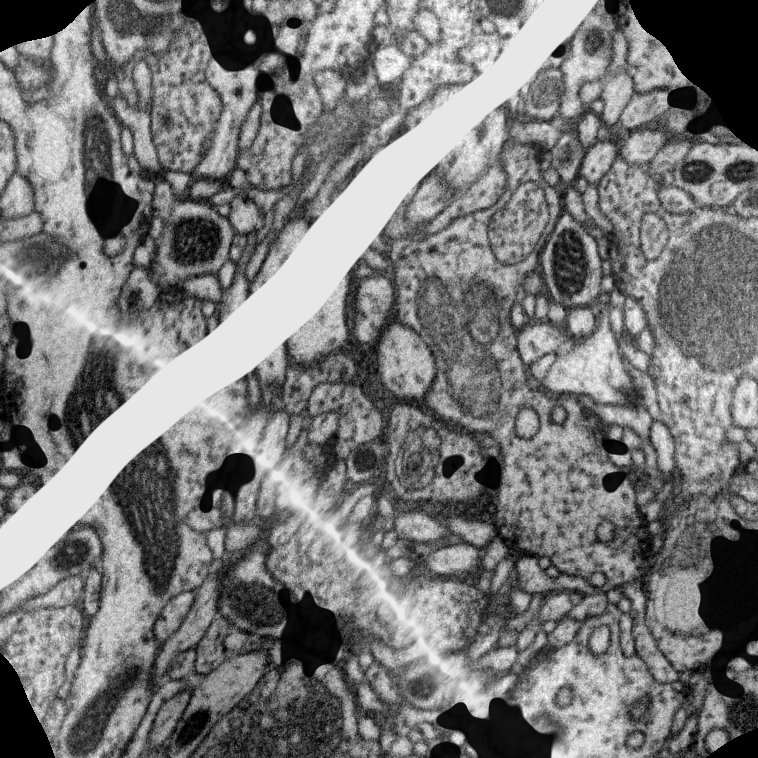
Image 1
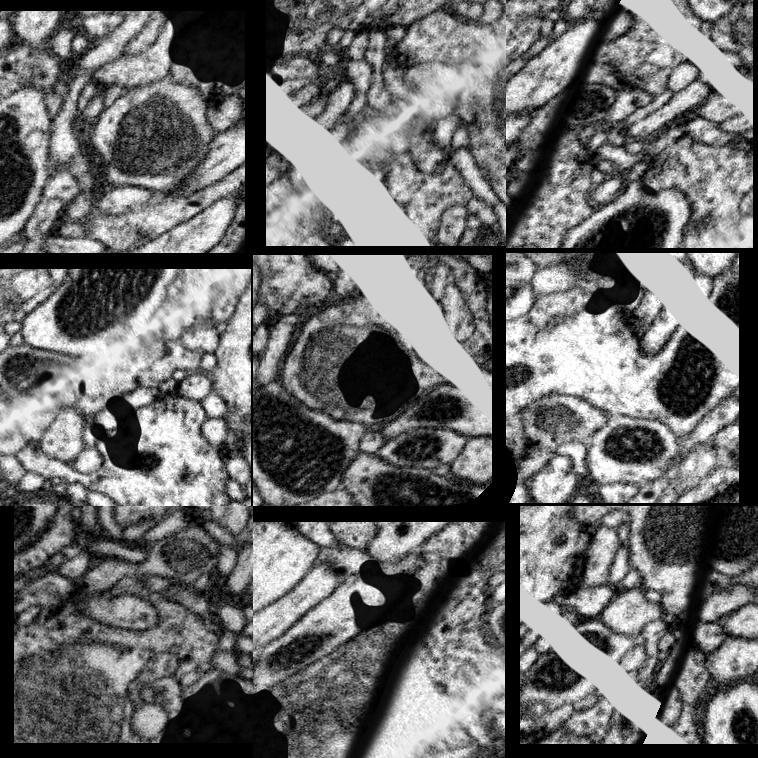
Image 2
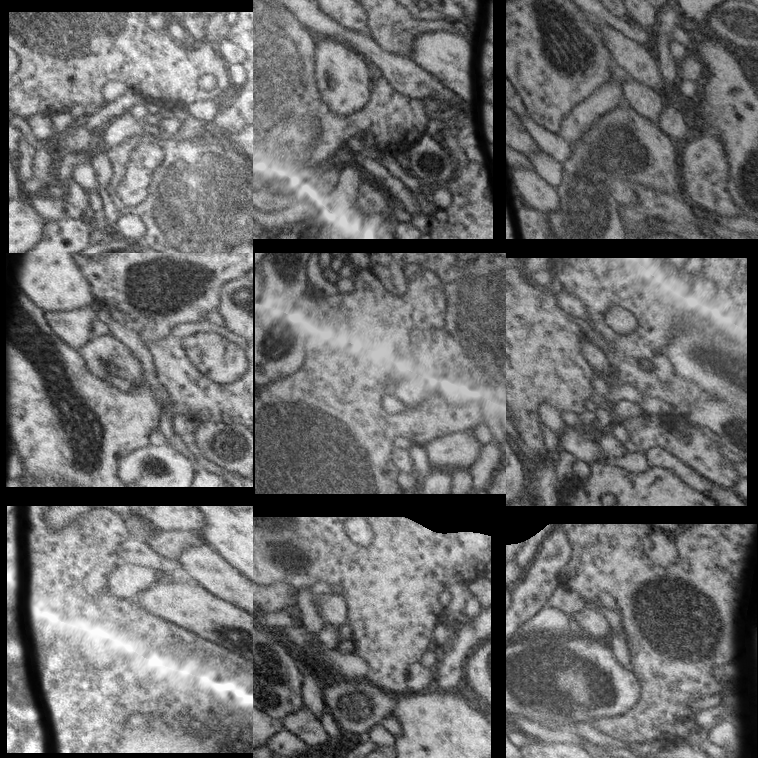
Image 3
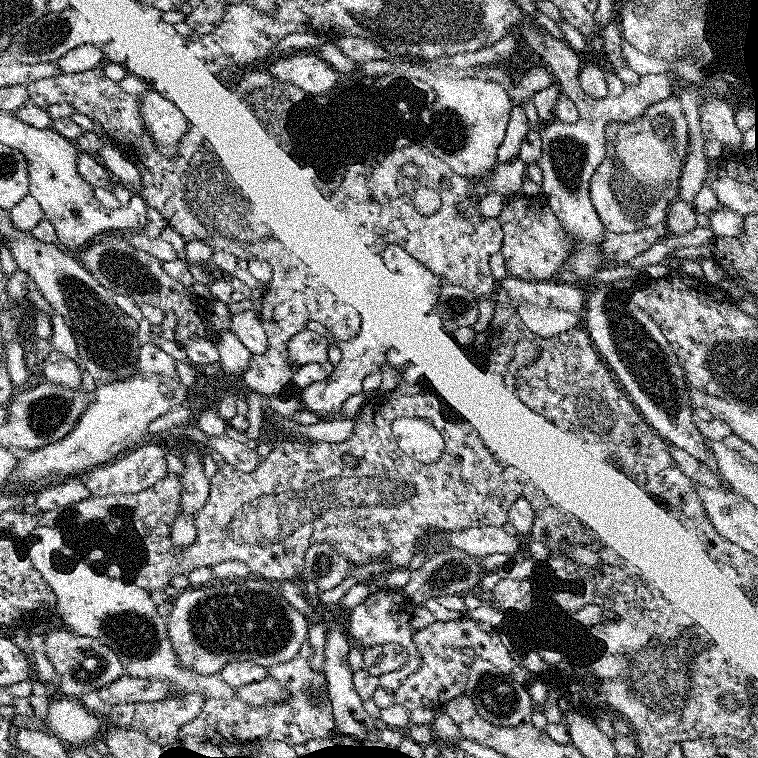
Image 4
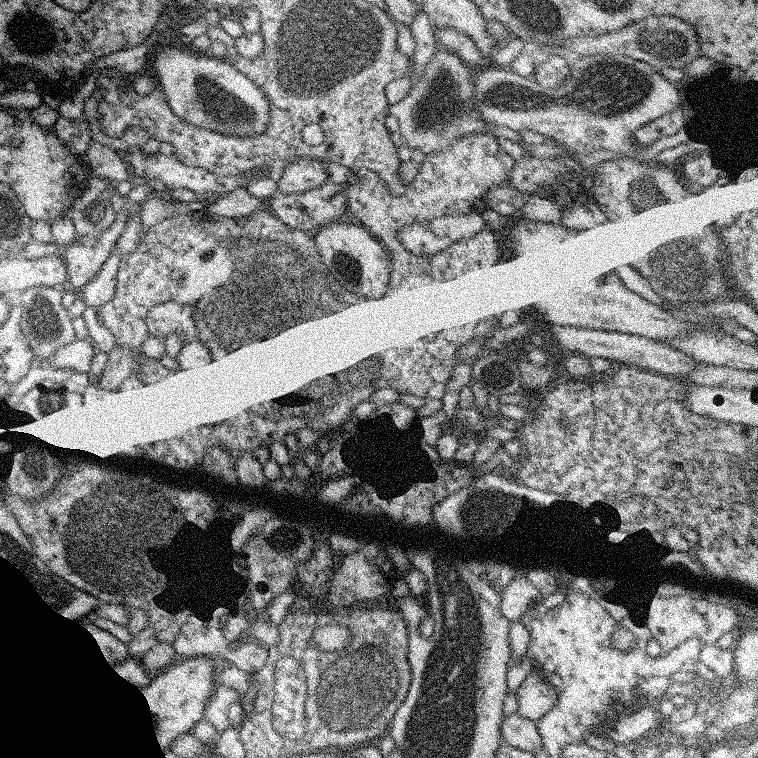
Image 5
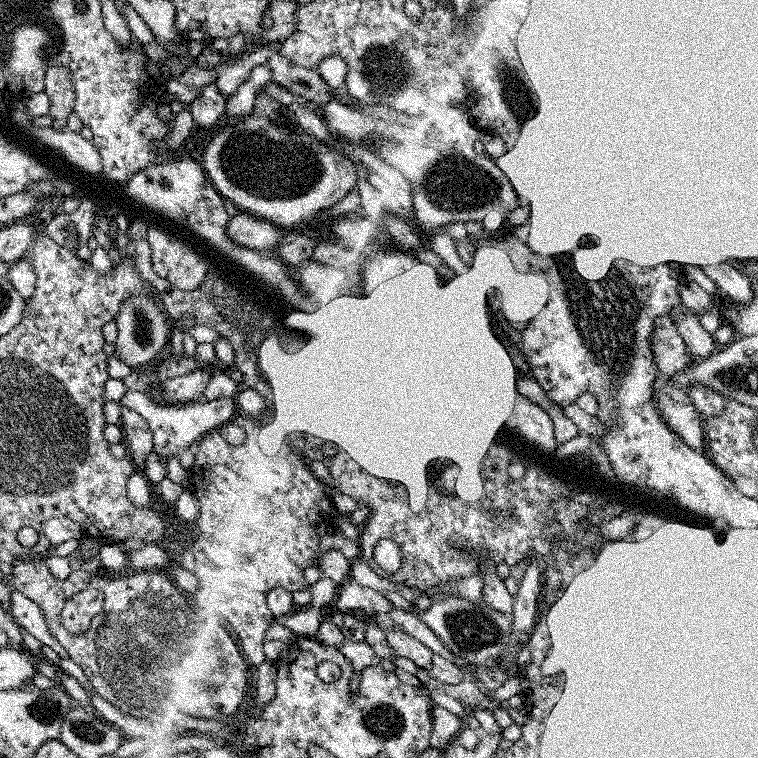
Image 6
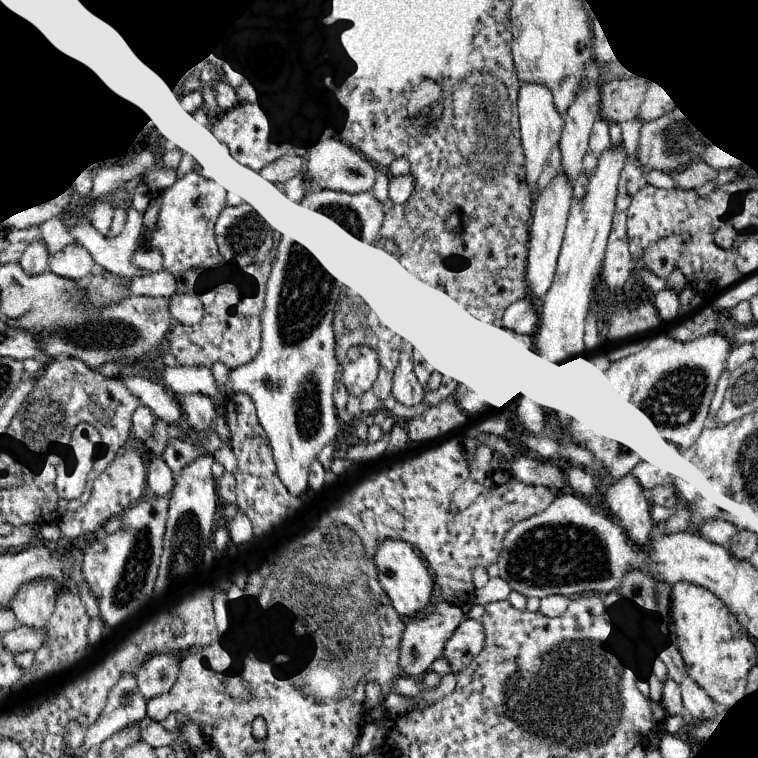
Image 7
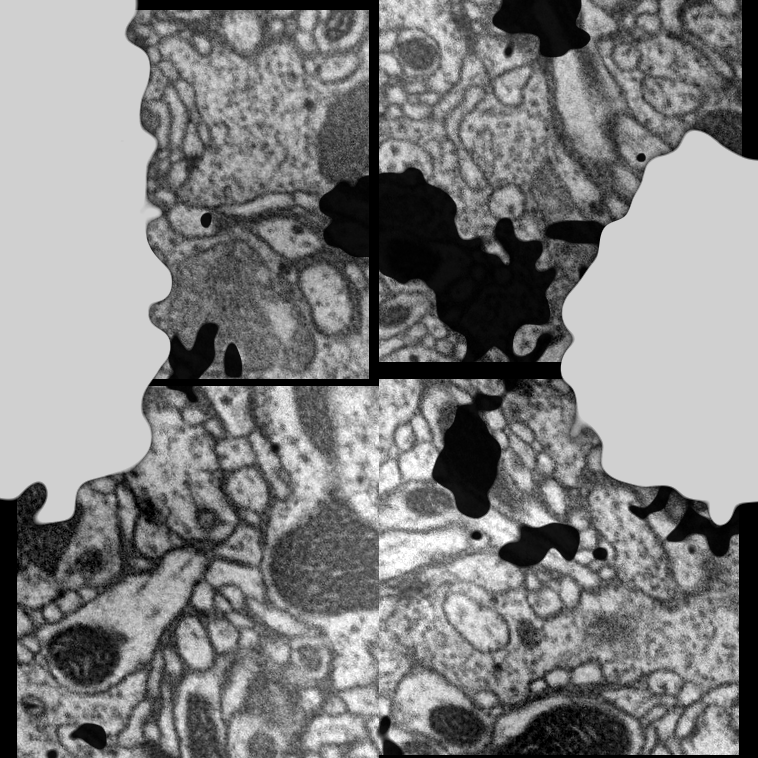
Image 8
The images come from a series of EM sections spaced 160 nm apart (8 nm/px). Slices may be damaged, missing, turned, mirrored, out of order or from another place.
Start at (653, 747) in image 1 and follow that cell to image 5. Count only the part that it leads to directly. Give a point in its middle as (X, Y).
(572, 643)

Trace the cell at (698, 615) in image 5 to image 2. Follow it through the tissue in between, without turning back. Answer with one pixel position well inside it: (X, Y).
(64, 442)

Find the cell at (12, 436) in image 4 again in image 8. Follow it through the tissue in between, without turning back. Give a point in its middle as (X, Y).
(419, 507)

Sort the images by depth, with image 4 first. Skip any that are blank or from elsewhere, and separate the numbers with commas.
4, 8, 7, 5, 2, 3, 6, 1

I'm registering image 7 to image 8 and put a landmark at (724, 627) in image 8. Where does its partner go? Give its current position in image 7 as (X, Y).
(280, 327)

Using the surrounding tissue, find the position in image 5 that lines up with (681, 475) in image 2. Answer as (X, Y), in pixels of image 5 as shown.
(597, 116)

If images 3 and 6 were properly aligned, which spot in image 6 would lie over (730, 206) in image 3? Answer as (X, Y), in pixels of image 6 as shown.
(734, 461)

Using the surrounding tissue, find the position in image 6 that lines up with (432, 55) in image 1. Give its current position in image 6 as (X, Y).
(140, 148)

